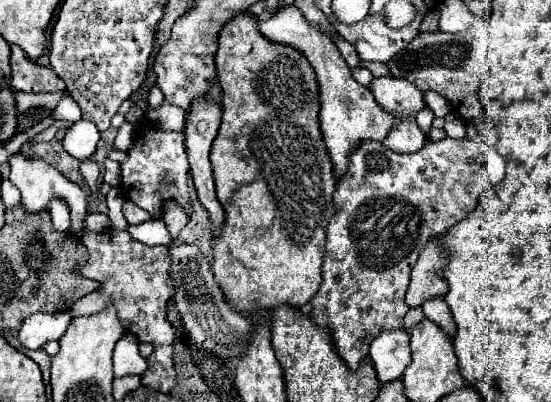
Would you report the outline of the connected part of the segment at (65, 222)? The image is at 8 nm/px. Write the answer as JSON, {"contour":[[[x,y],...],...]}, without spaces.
{"contour":[[[53,201],[53,205],[49,205],[49,211],[51,211],[55,231],[67,231],[71,223],[69,223],[69,209],[65,209],[65,203]]]}

